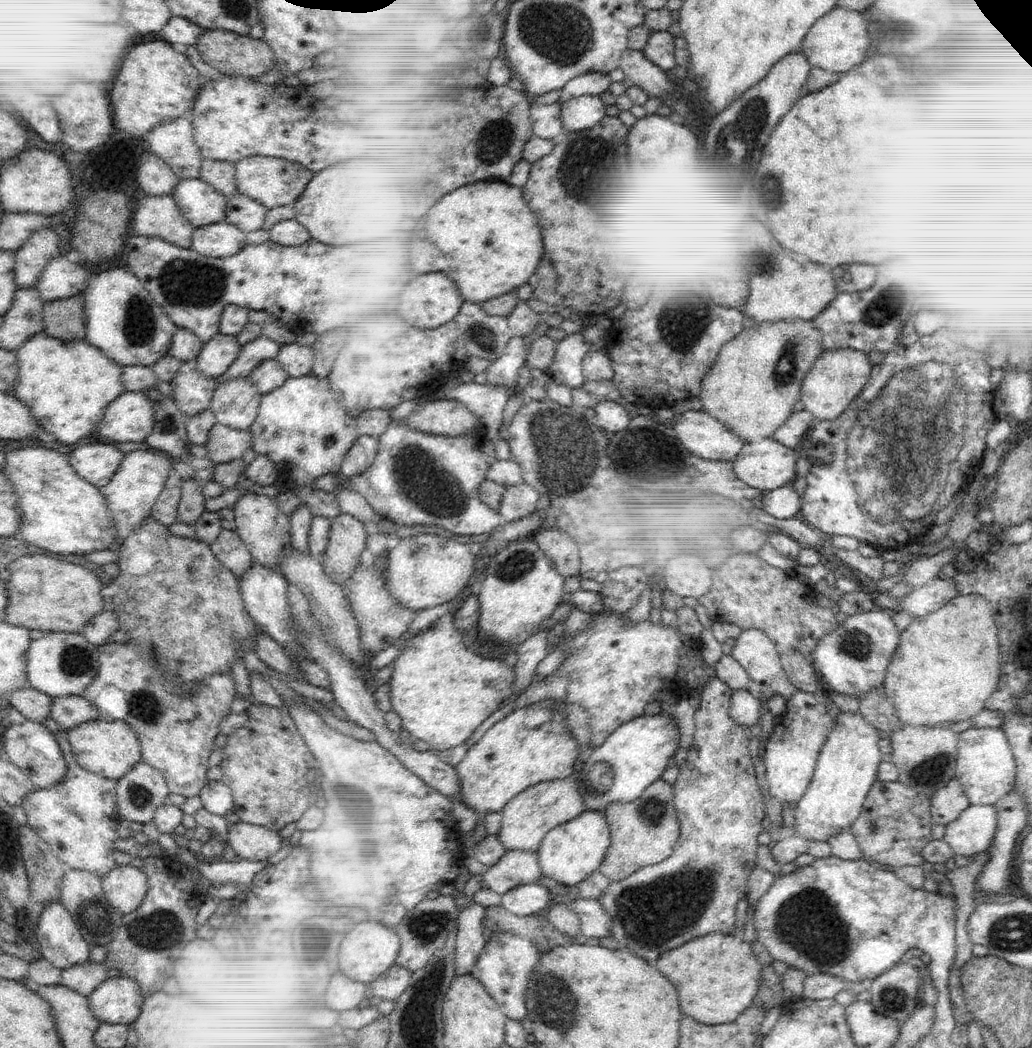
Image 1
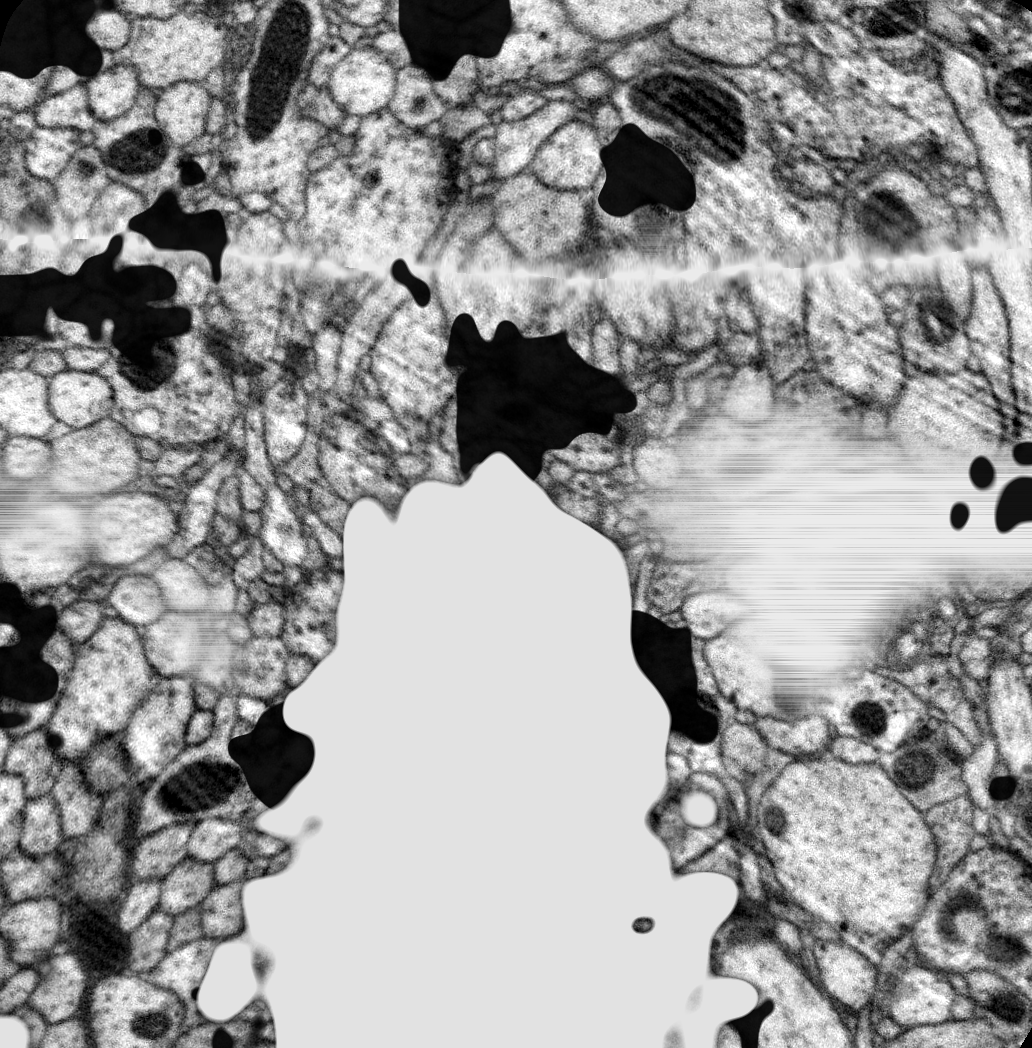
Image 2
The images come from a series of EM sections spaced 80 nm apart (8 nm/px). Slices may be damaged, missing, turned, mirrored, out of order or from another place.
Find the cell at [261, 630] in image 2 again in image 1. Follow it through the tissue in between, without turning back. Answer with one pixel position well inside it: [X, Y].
[226, 445]

